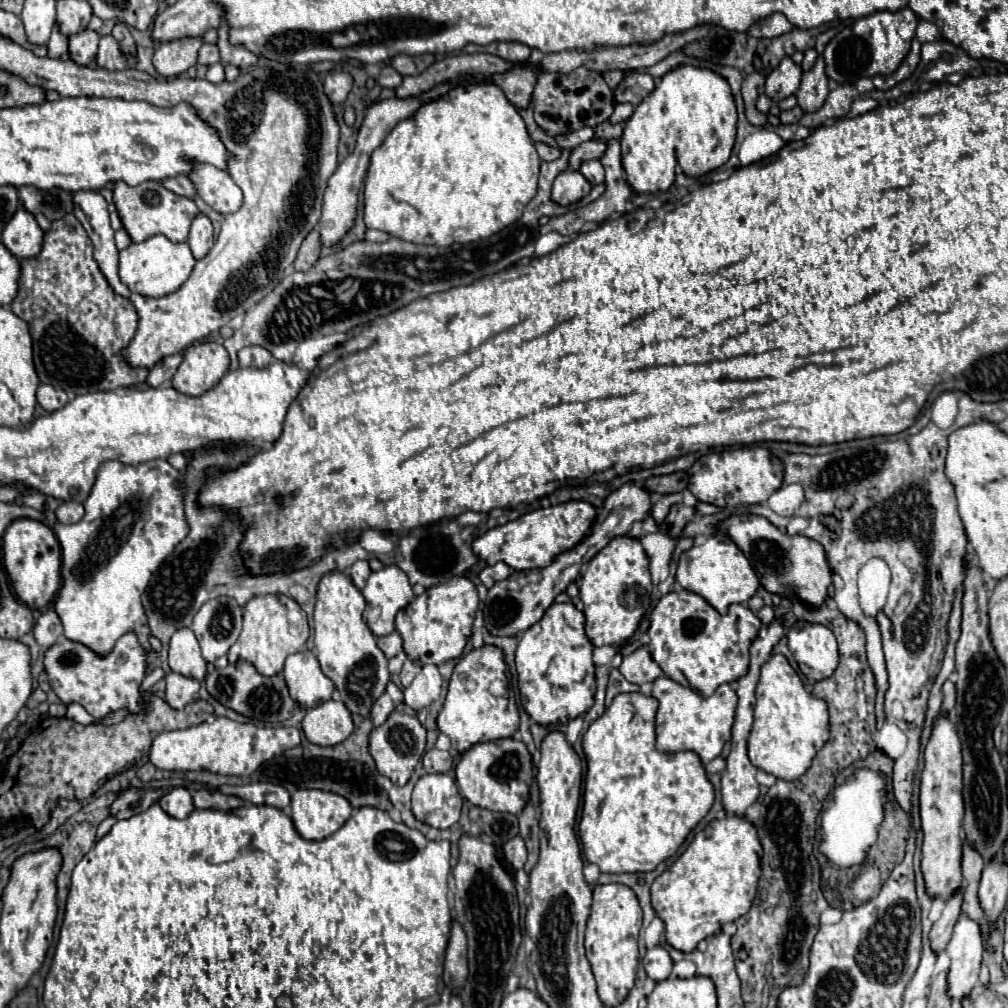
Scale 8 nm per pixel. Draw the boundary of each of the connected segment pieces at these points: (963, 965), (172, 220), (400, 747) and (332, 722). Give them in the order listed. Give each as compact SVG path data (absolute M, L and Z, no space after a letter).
M961 915L953 929L953 937L945 953L951 959L949 995L953 1003L959 1005L963 997L977 985L979 965L981 965L981 955L983 955L983 941L981 941L979 925L967 915Z
M117 181L113 189L113 201L117 205L125 231L135 243L145 241L147 237L157 234L163 234L175 243L185 242L188 239L189 225L193 217L199 213L197 205L191 199L179 197L173 191L167 191L159 181L145 181L137 187Z
M399 703L399 707L395 707L395 711L387 717L387 721L371 731L369 753L377 763L377 771L389 777L395 785L403 787L425 753L425 727L419 723L417 713L409 705Z
M329 699L307 711L303 731L311 743L337 745L353 733L353 719L343 701Z

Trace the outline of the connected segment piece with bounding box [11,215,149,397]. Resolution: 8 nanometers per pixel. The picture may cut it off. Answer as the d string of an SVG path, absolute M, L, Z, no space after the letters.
M65 215L63 219L53 221L51 229L45 231L41 253L29 259L21 259L19 285L19 295L11 303L11 309L29 325L33 337L33 361L41 383L51 383L53 387L67 391L69 397L145 383L149 369L129 367L129 363L123 359L123 349L135 337L139 315L133 303L121 295L115 295L107 279L103 279L103 273L99 271L99 265L93 257L91 239L75 215Z

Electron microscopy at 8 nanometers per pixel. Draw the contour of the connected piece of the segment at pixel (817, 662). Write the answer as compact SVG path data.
M797 621L787 631L787 639L791 653L807 679L827 679L827 675L835 671L839 663L837 641L827 627Z

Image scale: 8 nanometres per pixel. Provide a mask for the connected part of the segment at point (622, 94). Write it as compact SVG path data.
M633 71L615 89L615 101L639 105L643 101L643 97L647 97L653 91L653 87L655 87L655 83L649 73Z

